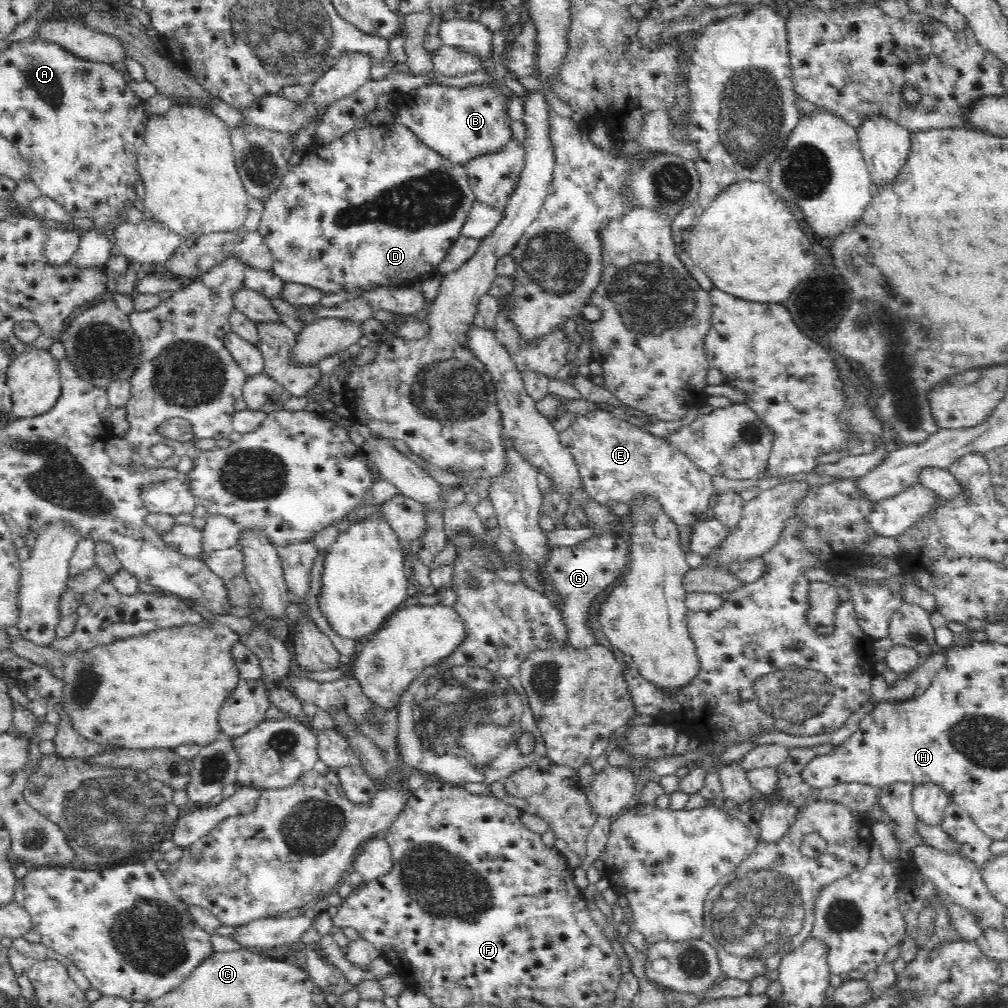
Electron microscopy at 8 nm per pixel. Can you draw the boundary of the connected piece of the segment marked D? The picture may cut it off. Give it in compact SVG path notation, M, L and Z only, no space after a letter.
M398 122L374 127L368 125L360 129L355 127L348 134L334 138L329 144L322 144L317 151L304 154L302 162L283 177L276 192L263 201L265 210L258 230L273 254L271 269L274 274L277 274L283 281L305 284L318 289L326 296L342 290L352 292L362 288L367 291L370 287L398 286L400 278L410 281L439 270L439 264L446 258L450 247L462 237L466 218L469 217L470 210L477 201L464 165L455 164L443 158L427 144L422 143L406 126Z

